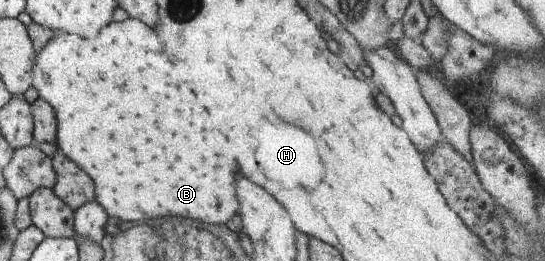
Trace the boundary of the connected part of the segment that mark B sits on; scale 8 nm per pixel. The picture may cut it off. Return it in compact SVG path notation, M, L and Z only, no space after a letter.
M130 18L113 21L93 38L58 32L34 60L31 87L54 109L58 123L55 144L90 175L95 183L94 199L109 217L134 223L182 215L217 226L238 211L236 169L240 165L236 163L236 149L222 133L224 127L212 119L196 96L194 99L192 89L180 81L153 28Z

